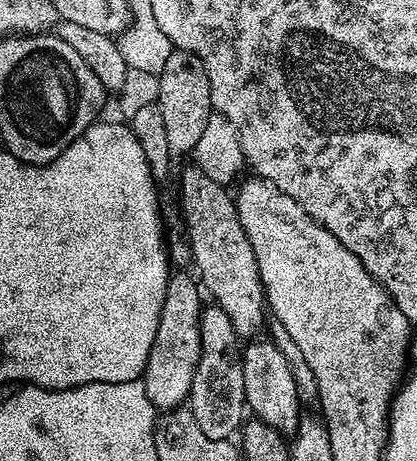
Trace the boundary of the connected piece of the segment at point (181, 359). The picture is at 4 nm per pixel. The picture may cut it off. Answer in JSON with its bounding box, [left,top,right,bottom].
[142,270,203,412]

